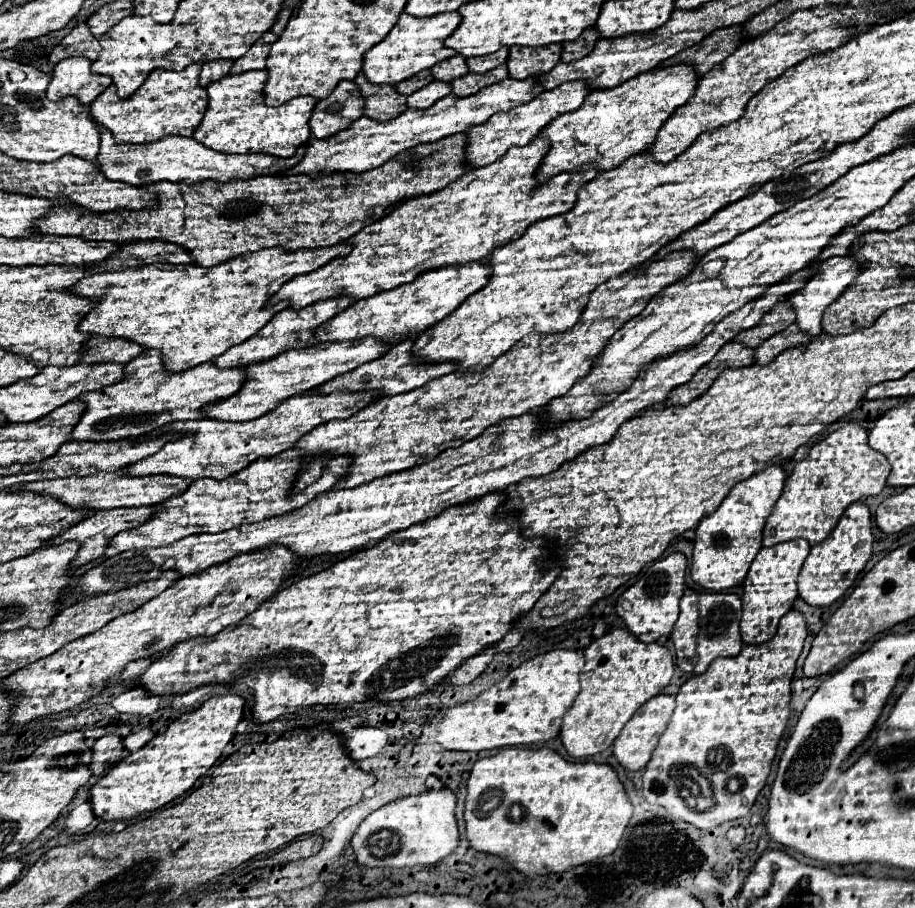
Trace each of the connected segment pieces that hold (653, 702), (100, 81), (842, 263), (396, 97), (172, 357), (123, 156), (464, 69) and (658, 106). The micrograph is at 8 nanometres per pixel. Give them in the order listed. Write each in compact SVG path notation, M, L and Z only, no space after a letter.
M655 695L653 699L649 699L645 705L641 705L635 711L631 721L625 725L625 729L619 733L619 737L613 743L613 755L621 767L625 767L627 771L639 771L649 763L651 753L657 747L657 739L661 737L663 729L667 727L667 721L671 719L673 709L675 709L673 695Z
M73 57L59 61L59 65L55 65L47 97L51 101L61 101L63 97L75 95L83 105L91 105L111 85L111 77L95 75L89 67L89 59Z
M831 257L831 261L823 261L823 265L819 265L819 273L815 273L815 277L811 277L811 281L807 281L807 285L803 287L803 293L795 293L795 297L789 297L787 301L795 307L797 313L797 325L803 329L803 333L807 333L809 337L817 337L821 333L821 319L825 309L849 287L855 283L855 277L861 273L863 265L859 265L859 261L855 257Z
M363 73L355 79L355 83L361 89L361 95L365 95L365 115L377 121L389 121L393 117L399 117L407 109L407 97L395 91L393 85L376 85L369 83Z
M337 243L331 247L319 247L319 249L297 249L287 251L283 247L271 247L271 249L259 249L255 253L243 253L243 257L233 257L229 261L223 261L215 267L199 267L199 265L169 265L169 263L153 263L153 265L141 265L135 269L119 269L119 271L105 271L85 277L73 293L89 297L91 301L99 301L93 311L87 313L87 317L81 321L79 329L93 335L111 335L111 337L123 337L129 341L135 341L143 347L155 347L163 351L163 363L167 371L179 373L187 371L195 365L201 365L205 361L211 361L219 355L223 355L229 347L239 345L253 337L265 323L279 311L283 311L289 303L269 303L269 299L281 289L283 283L291 281L297 275L305 275L311 271L317 271L319 267L327 265L335 257L345 257L351 253L349 243Z
M99 127L99 129L103 129L103 143L101 143L101 151L99 151L99 167L103 169L103 173L105 173L105 177L107 179L111 179L111 181L123 181L123 183L129 183L129 185L149 185L149 183L157 183L157 181L171 181L171 183L199 183L199 181L205 181L205 179L213 179L213 181L231 181L231 179L251 179L251 177L255 177L255 175L273 175L273 173L281 173L281 171L287 171L287 169L291 169L293 165L297 165L299 163L299 157L303 157L303 153L305 153L305 145L293 155L293 157L289 157L289 159L279 159L279 157L271 157L271 155L227 155L227 153L219 153L219 151L213 151L213 149L209 149L209 147L205 147L205 145L201 145L199 141L195 141L195 139L187 139L187 137L165 137L165 139L161 139L161 141L155 141L155 143L149 143L149 145L119 145L117 147L117 143L113 141L113 135L105 129L105 127Z
M455 55L447 61L441 61L439 65L431 67L431 73L437 81L453 81L457 77L463 77L469 73L469 67L461 55Z
M677 63L667 67L657 67L653 71L641 73L615 89L591 91L577 111L557 117L539 133L551 141L551 151L545 155L537 181L547 181L563 171L579 169L581 165L593 163L597 171L613 169L621 165L631 155L647 151L661 125L687 103L699 85L699 75L691 63Z

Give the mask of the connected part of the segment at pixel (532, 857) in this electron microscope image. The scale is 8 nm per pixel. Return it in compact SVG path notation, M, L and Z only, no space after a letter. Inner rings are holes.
M501 749L497 755L479 759L467 781L465 823L473 849L503 857L525 877L563 873L599 857L611 855L633 815L633 805L609 765L569 763L553 749Z

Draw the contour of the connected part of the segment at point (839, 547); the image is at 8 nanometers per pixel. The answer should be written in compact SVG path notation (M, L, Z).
M857 501L845 509L845 513L841 515L839 523L829 533L829 537L811 547L811 553L805 559L797 579L801 599L813 607L829 607L839 597L843 597L851 587L855 587L859 573L871 559L871 545L873 545L871 513L865 503Z

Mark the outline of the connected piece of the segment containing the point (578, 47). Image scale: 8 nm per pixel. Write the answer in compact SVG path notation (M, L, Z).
M591 27L591 29L587 29L587 31L577 39L577 41L563 43L561 61L575 61L575 59L585 57L585 55L593 49L593 45L595 45L595 41L597 41L599 37L601 37L599 31L597 31L595 27Z

